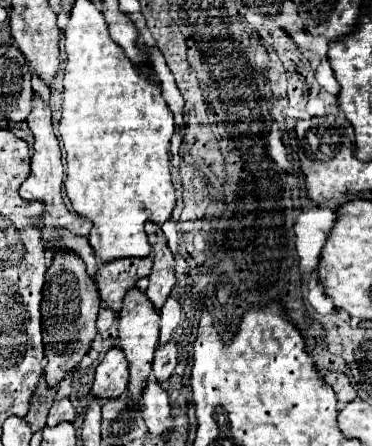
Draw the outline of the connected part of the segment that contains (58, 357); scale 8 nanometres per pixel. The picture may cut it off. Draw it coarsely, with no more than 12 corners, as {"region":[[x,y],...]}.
{"region":[[54,257],[44,285],[44,377],[90,351],[100,295],[84,261]]}

